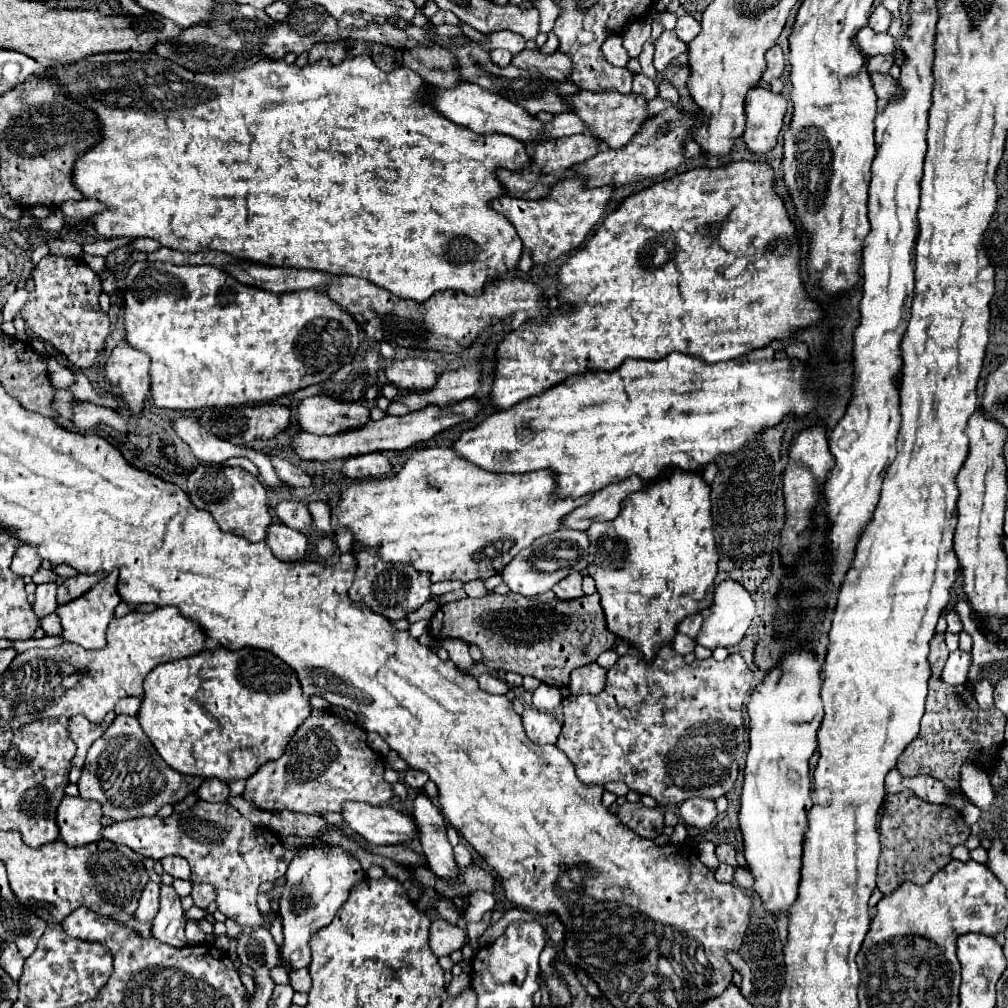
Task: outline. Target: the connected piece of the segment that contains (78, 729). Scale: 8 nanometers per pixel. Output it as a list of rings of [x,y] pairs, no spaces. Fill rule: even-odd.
[[[75,715],[75,717],[69,719],[67,729],[69,729],[69,737],[77,745],[77,753],[75,753],[73,761],[71,761],[71,765],[77,767],[77,769],[83,769],[85,755],[87,755],[91,743],[103,735],[103,727],[89,723],[83,715]]]

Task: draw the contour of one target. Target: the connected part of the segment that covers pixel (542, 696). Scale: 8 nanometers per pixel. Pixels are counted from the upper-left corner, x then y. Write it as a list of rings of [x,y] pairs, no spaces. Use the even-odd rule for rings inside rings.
[[[539,685],[537,691],[533,693],[533,705],[539,709],[539,711],[545,711],[545,713],[551,713],[553,709],[557,709],[563,701],[563,695],[557,687],[551,687],[551,685]]]

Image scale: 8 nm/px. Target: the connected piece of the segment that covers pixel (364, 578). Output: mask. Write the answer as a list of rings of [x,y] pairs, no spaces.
[[[357,549],[357,571],[353,587],[349,589],[351,601],[365,603],[373,613],[385,615],[391,621],[405,619],[409,613],[417,611],[425,601],[429,601],[429,573],[421,573],[411,565],[401,563],[385,563],[375,555],[375,549]]]

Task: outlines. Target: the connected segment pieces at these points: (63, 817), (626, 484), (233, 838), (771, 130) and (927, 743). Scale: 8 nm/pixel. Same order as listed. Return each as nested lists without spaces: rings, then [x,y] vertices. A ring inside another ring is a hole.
[[[63,797],[57,807],[57,825],[67,845],[85,845],[101,841],[101,805],[83,797]]]
[[[631,477],[621,483],[607,485],[607,487],[599,489],[597,493],[593,493],[585,505],[581,505],[575,511],[571,511],[569,515],[565,515],[565,521],[561,521],[561,525],[567,529],[585,531],[595,521],[611,521],[613,517],[619,515],[621,501],[627,495],[631,495],[633,491],[643,489],[645,483],[647,481],[643,481],[639,477]]]
[[[197,801],[191,809],[183,813],[173,813],[169,817],[139,817],[113,823],[103,829],[103,837],[109,841],[123,843],[135,853],[151,859],[163,859],[167,855],[181,855],[189,861],[191,883],[209,883],[215,887],[217,909],[239,923],[241,927],[263,927],[271,925],[279,913],[261,913],[257,909],[257,893],[261,885],[273,879],[281,879],[289,861],[297,853],[305,853],[311,845],[301,845],[289,849],[283,841],[269,829],[259,827],[245,819],[229,803],[207,803]]]
[[[755,87],[747,93],[745,101],[747,125],[743,141],[751,153],[765,155],[775,147],[777,135],[783,127],[785,109],[787,101],[781,95],[775,95],[767,89]]]
[[[935,633],[931,639],[931,651],[929,651],[929,665],[931,665],[931,679],[929,679],[929,697],[927,697],[927,709],[921,723],[921,735],[925,739],[913,741],[907,745],[907,749],[897,759],[897,769],[903,777],[915,777],[915,775],[931,775],[947,785],[949,799],[943,805],[949,805],[957,811],[963,811],[969,799],[965,793],[961,793],[959,787],[959,773],[963,763],[971,761],[977,763],[981,769],[991,773],[991,767],[997,767],[999,763],[999,749],[1003,745],[1003,729],[1005,729],[1005,715],[999,709],[979,709],[975,703],[973,693],[969,697],[963,697],[953,685],[945,685],[941,681],[941,669],[945,665],[945,659],[949,655],[945,647],[945,637]]]

